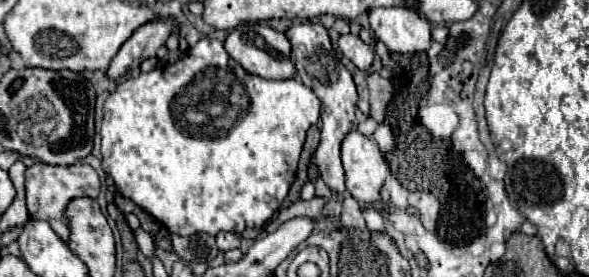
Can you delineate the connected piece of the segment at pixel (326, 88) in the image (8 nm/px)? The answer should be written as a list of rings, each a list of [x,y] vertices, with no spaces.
[[[321,23],[291,25],[285,31],[285,35],[291,43],[291,59],[297,69],[297,75],[321,101],[321,143],[315,151],[315,163],[319,167],[319,175],[331,191],[345,193],[345,175],[339,157],[339,145],[343,137],[353,129],[353,119],[357,109],[357,91],[353,77],[345,69],[345,65],[337,59],[329,33]]]

